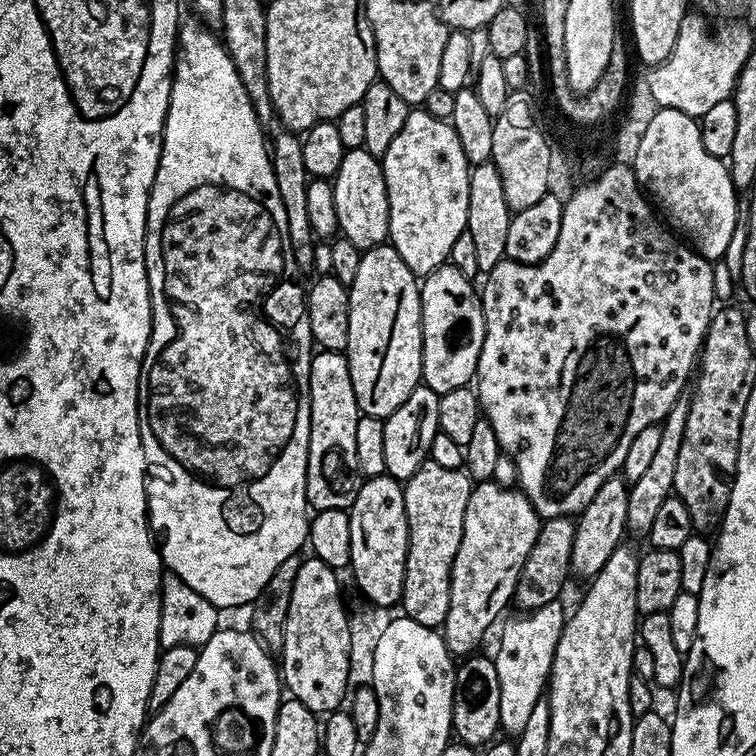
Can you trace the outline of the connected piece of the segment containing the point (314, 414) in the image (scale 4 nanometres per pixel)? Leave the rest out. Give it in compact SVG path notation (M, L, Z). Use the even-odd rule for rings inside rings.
M317 351L310 362L310 442L306 466L306 494L316 512L349 509L362 483L356 449L356 428L361 418L350 382L348 357L342 352Z

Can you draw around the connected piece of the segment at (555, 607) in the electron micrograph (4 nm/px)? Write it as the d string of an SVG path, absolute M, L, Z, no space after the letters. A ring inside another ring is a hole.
M559 599L538 606L533 612L516 614L513 620L503 621L504 629L500 632L500 645L494 651L496 669L498 670L498 718L501 729L509 732L512 738L526 730L526 721L534 711L534 706L545 695L548 678L552 675L554 650L566 619L566 608Z

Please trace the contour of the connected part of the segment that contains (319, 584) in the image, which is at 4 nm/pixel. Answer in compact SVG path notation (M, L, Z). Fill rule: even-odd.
M315 558L301 559L298 574L294 577L294 591L290 593L290 614L286 614L286 638L284 651L278 667L282 673L282 684L287 695L302 702L310 711L327 714L337 711L345 703L350 692L348 671L350 670L351 632L348 629L350 612L344 609L340 597L342 588L338 584L336 569L326 566L326 562Z

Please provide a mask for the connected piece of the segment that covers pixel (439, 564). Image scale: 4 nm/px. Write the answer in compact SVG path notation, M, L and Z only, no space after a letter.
M431 458L403 485L408 523L406 582L402 590L403 615L422 626L439 629L450 610L450 574L458 542L462 542L462 522L466 518L466 502L474 481L467 471L438 466Z

